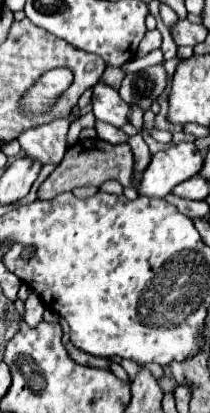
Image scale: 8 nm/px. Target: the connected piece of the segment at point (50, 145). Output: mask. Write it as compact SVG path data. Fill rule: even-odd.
M91 102L85 108L81 108L78 113L72 112L65 119L55 119L49 125L41 125L37 129L29 129L25 133L21 133L21 137L17 137L17 141L21 143L21 149L41 161L43 165L47 163L61 163L65 149L67 149L67 131L69 125L81 116L92 111Z

